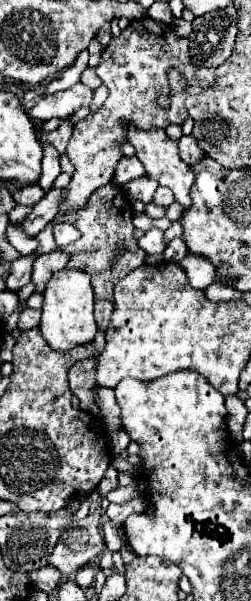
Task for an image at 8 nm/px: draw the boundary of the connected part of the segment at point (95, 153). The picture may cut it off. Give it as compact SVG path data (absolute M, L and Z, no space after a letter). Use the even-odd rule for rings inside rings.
M145 17L145 19L135 19L135 21L131 21L129 23L129 27L125 27L123 31L121 31L121 35L119 37L113 37L111 41L109 41L109 45L103 49L103 53L101 53L101 63L97 65L97 75L103 79L103 85L109 89L109 97L107 97L107 101L103 103L103 107L97 111L97 113L91 113L87 119L83 119L83 121L79 121L75 127L73 127L73 135L71 135L71 139L69 139L69 145L67 145L67 157L71 159L71 163L75 165L75 173L73 173L73 181L63 189L63 201L61 201L61 211L71 211L71 209L81 209L85 203L87 203L87 199L89 199L89 195L95 191L95 189L99 189L101 185L105 185L105 183L109 183L111 179L113 179L113 169L117 167L117 163L121 161L121 157L123 157L123 151L121 151L121 147L123 147L123 143L125 143L125 123L133 123L135 127L145 127L145 129L153 129L153 127L167 127L167 125L171 125L171 123L175 123L175 125L181 125L187 117L189 117L189 113L185 111L185 99L189 97L189 95L197 95L197 93L201 93L201 91L205 91L205 89L209 89L213 83L215 83L215 67L205 67L205 65L195 65L193 61L191 61L191 55L189 55L189 39L187 37L177 37L177 33L175 33L175 29L171 27L171 25L167 25L167 23L161 23L161 21L155 21L155 19L151 19L151 17ZM169 67L179 67L181 71L183 71L183 75L187 75L189 79L197 79L193 85L189 85L185 91L181 91L181 93L177 93L177 95L169 95L169 83L167 83L167 69ZM169 95L169 99L171 99L171 105L167 107L167 109L163 109L159 103L157 103L157 99L159 97L167 97Z

